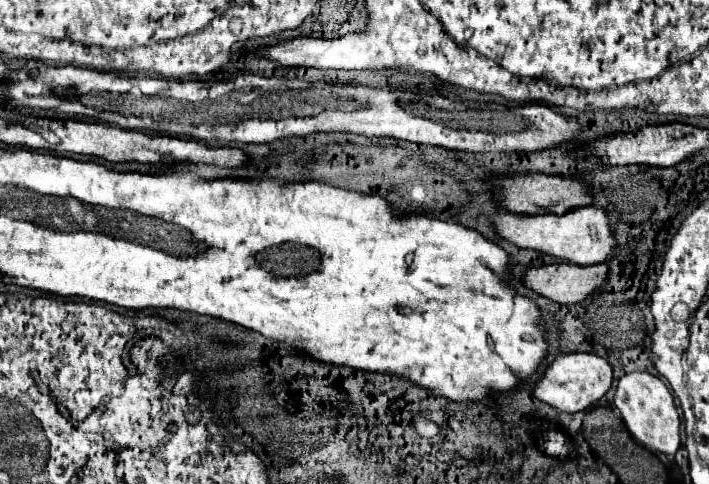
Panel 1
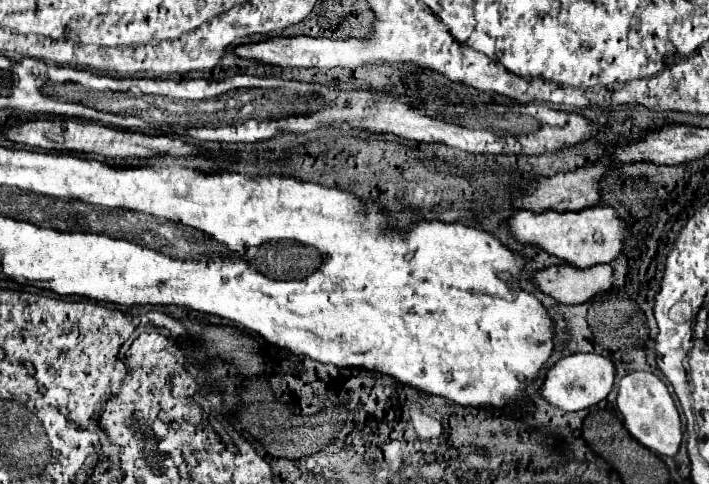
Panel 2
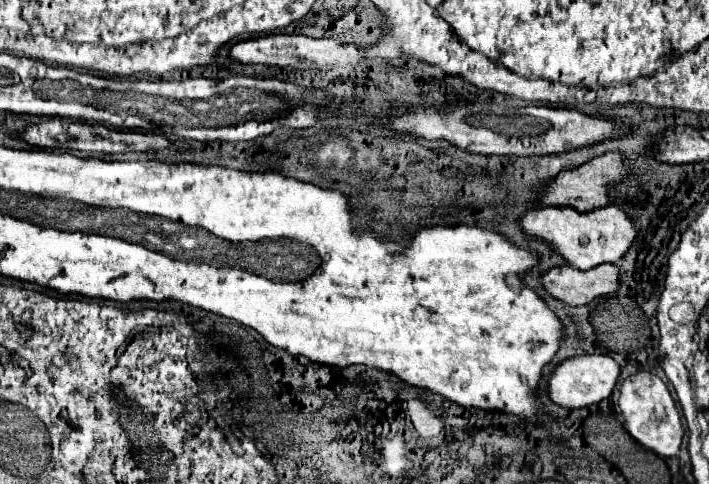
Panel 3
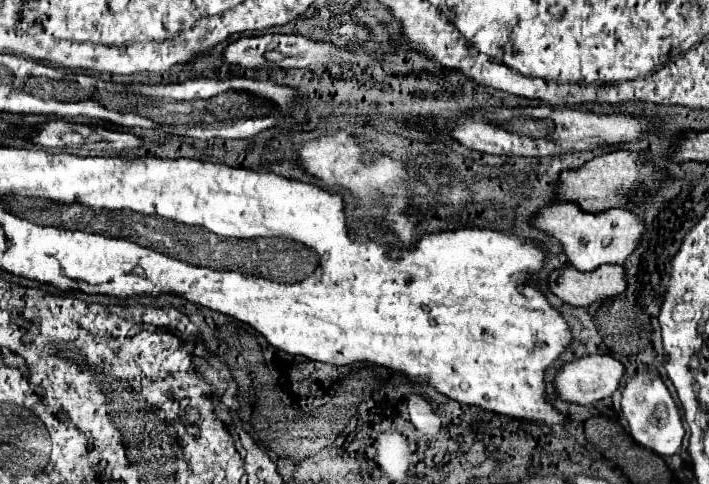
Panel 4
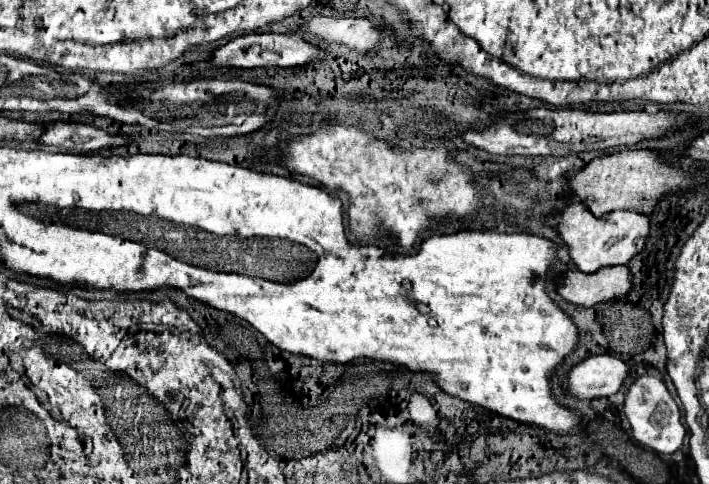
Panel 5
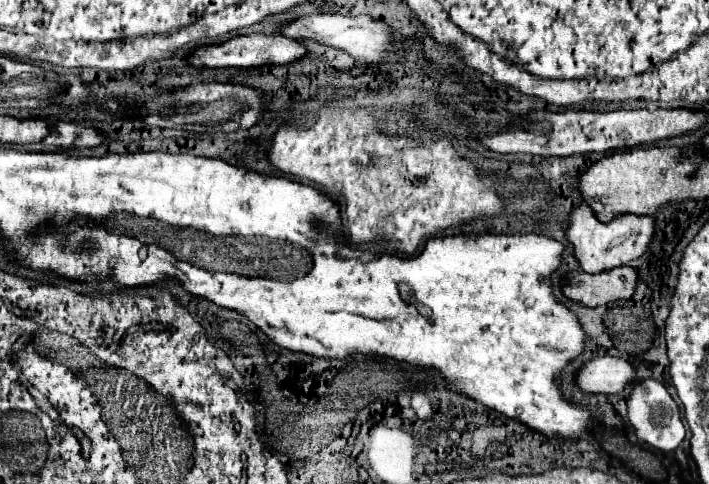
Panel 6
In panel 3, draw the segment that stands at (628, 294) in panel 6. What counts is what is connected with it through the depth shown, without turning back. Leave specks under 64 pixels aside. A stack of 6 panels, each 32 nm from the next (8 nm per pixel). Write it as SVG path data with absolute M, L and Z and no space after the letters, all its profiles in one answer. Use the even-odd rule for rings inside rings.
M566 264L548 270L542 276L542 286L564 304L584 306L598 296L618 290L618 268L614 264L600 264L590 270L578 270Z

